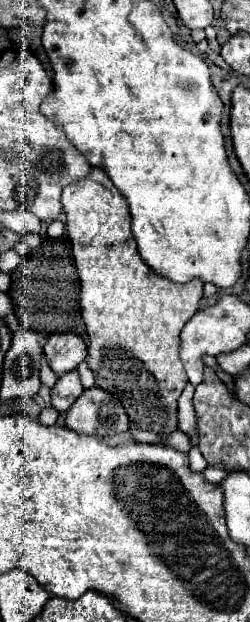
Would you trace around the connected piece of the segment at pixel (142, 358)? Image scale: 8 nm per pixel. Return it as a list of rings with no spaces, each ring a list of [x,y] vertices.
[[[90,167],[86,177],[66,185],[62,189],[62,207],[80,277],[80,311],[90,337],[86,361],[96,375],[96,385],[110,391],[124,403],[132,421],[130,433],[134,439],[140,443],[158,443],[176,431],[176,403],[188,381],[178,357],[180,331],[188,317],[198,311],[200,299],[204,297],[204,283],[200,279],[192,279],[180,285],[154,273],[144,263],[130,229],[128,205],[104,169]]]

